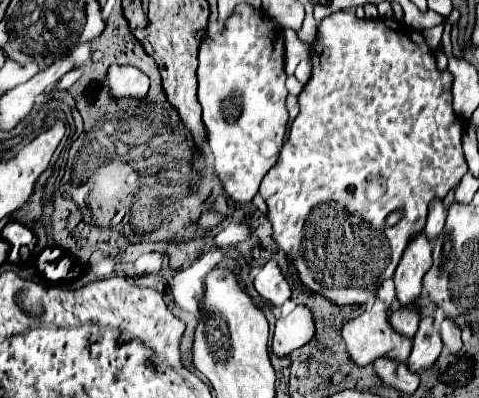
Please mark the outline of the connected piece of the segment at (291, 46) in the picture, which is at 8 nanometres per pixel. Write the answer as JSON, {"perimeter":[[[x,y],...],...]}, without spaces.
{"perimeter":[[[284,30],[284,40],[286,40],[286,74],[294,74],[296,66],[300,60],[308,58],[310,46],[304,44],[294,30]]]}

